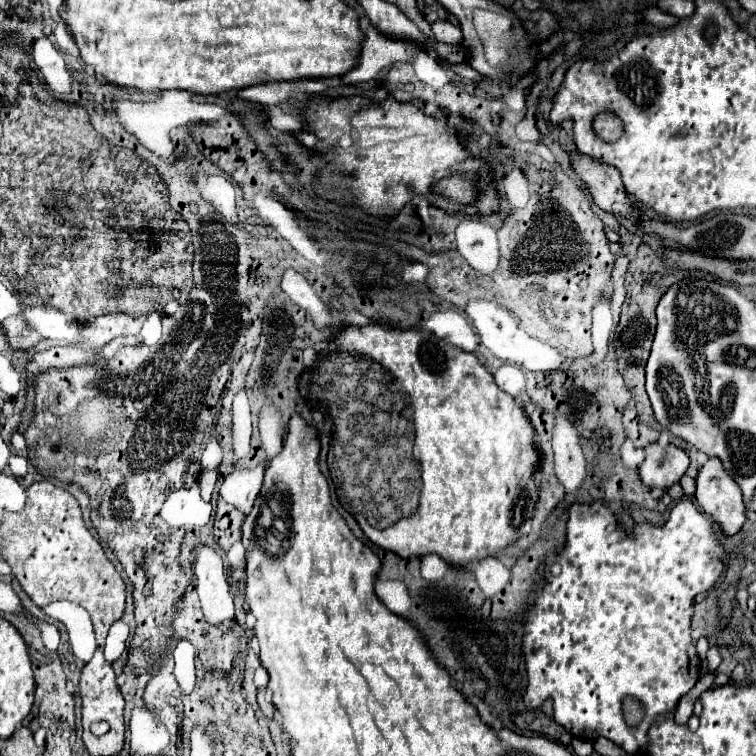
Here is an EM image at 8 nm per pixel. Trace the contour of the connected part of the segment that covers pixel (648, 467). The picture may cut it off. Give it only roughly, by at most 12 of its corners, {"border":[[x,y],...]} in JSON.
{"border":[[645,448],[641,482],[669,490],[689,468],[689,456],[677,448],[677,466],[665,464],[669,448]]}

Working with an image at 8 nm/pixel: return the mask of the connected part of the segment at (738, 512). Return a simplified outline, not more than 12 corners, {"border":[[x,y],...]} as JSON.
{"border":[[715,456],[695,498],[727,536],[745,522],[741,488]]}

